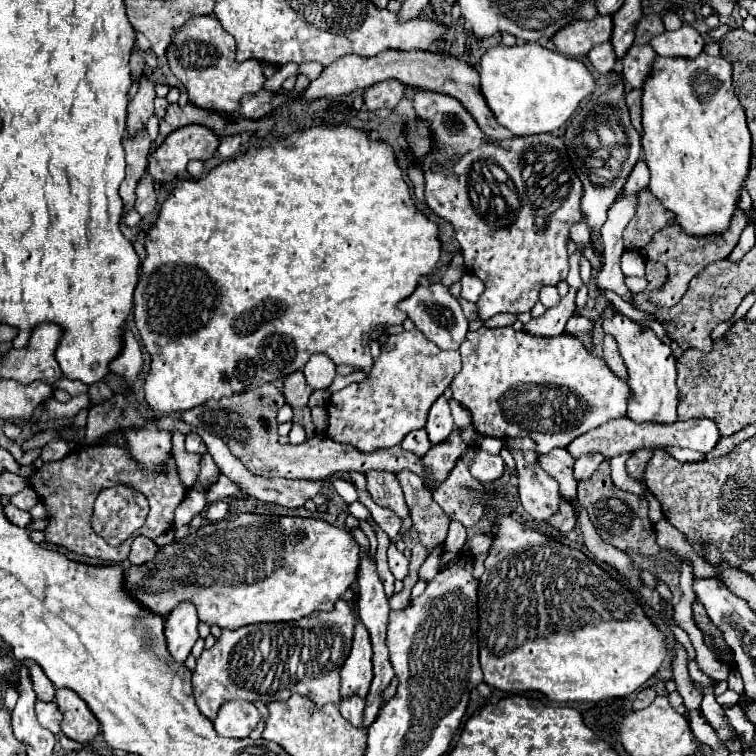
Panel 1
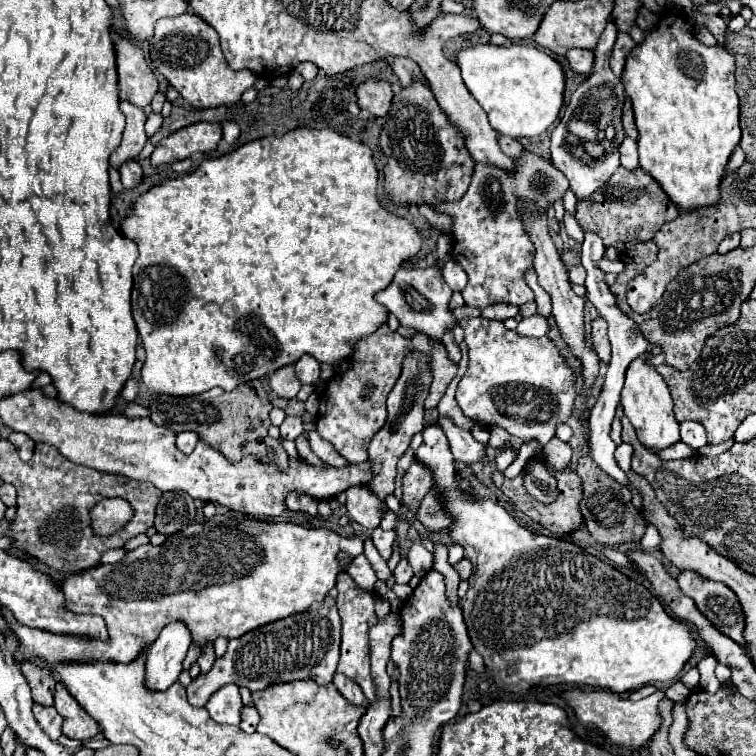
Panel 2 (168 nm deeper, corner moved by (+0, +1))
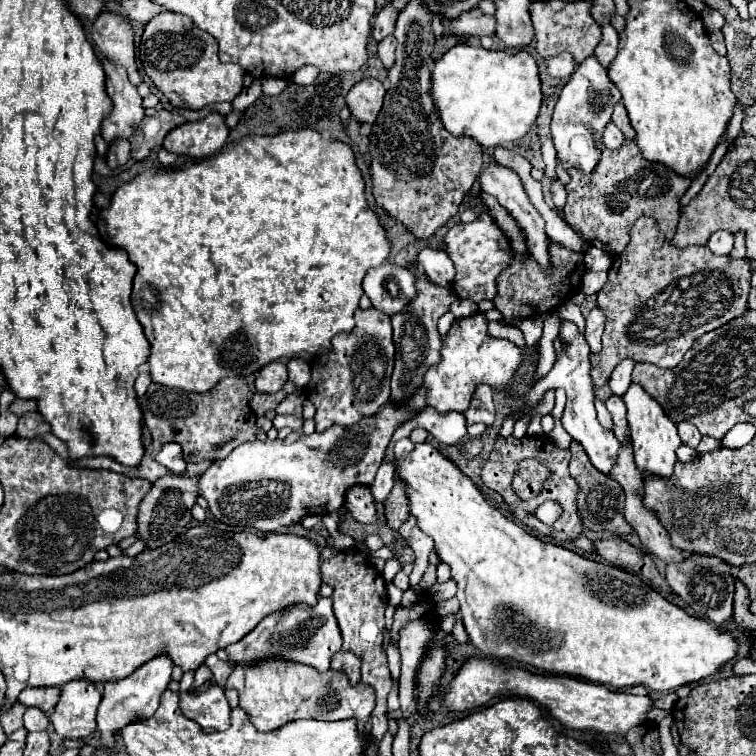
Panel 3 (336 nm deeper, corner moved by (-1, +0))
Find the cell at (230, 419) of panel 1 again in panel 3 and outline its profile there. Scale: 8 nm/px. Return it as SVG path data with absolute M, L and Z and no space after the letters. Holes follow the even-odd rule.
M229 377L209 393L185 393L151 383L147 393L139 399L143 421L151 437L159 443L177 441L185 447L185 461L211 461L227 457L235 447L247 441L267 441L267 433L257 427L255 415L249 407L251 387L245 377Z

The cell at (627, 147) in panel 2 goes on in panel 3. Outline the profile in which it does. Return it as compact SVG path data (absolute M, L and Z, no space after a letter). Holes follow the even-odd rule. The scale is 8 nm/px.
M609 123L607 129L605 129L605 133L603 133L603 143L609 149L621 149L623 143L625 143L625 135L613 123Z

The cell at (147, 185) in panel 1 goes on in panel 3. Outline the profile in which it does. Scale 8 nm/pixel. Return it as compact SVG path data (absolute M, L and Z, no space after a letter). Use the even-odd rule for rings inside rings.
M117 141L117 143L113 143L109 149L115 149L115 157L117 157L117 163L119 163L121 167L125 167L127 161L131 159L129 141Z

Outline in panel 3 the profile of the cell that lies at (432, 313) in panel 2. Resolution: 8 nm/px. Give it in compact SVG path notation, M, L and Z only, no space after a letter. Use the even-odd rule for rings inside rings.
M385 263L377 269L369 269L363 281L363 291L375 309L393 317L417 297L415 281L417 275L407 267Z

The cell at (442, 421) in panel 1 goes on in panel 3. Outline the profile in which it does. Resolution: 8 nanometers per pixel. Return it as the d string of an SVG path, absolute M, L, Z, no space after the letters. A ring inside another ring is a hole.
M419 443L415 445L415 449L399 463L399 477L407 483L407 495L409 495L409 509L411 515L417 517L417 523L421 525L421 531L431 535L435 541L435 551L439 555L441 561L445 561L451 567L451 577L457 581L459 589L457 589L457 599L461 603L461 619L463 625L467 629L467 635L471 639L471 643L487 657L487 659L497 659L503 663L515 663L521 667L535 667L539 671L547 671L547 673L555 673L555 675L567 675L567 677L581 677L585 681L591 683L599 683L599 685L609 685L611 689L625 689L631 685L643 685L647 689L653 691L675 691L681 685L689 685L693 681L699 681L703 677L713 675L721 665L725 665L727 661L733 659L735 651L737 651L737 643L731 639L729 633L721 633L715 629L713 623L701 619L701 617L691 617L689 613L685 613L683 609L679 609L677 605L669 603L667 599L663 599L657 591L653 591L647 583L643 583L639 577L611 567L611 565L603 565L591 559L585 559L565 547L553 545L553 543L545 543L541 539L537 539L535 535L527 533L525 529L521 529L517 523L513 523L511 519L507 519L499 509L491 507L485 497L481 495L481 491L473 485L473 481L459 471L459 467L455 463L451 463L447 457L441 455L441 451L437 451L431 443Z

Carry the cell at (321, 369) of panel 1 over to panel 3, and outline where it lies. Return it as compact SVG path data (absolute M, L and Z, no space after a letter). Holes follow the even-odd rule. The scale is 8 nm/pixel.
M291 359L287 363L287 371L289 371L289 379L295 383L295 387L301 391L305 389L305 385L311 381L311 365L305 359Z

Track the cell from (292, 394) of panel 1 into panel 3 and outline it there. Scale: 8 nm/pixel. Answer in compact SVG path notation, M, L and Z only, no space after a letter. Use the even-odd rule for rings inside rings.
M273 363L265 365L265 369L259 371L255 379L255 387L259 393L277 393L287 383L287 367L285 363Z

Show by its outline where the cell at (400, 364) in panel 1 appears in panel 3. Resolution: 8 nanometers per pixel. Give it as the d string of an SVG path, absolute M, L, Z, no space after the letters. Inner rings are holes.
M357 309L355 329L349 335L333 337L333 351L313 359L313 377L307 385L307 397L317 407L317 433L327 431L331 425L353 427L361 419L373 417L379 407L385 405L395 359L391 335L391 319L385 317L385 313L377 309Z

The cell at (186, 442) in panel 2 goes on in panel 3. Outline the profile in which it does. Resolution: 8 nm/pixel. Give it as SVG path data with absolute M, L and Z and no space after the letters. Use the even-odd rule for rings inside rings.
M165 443L161 447L161 451L155 457L161 465L165 465L167 469L175 471L175 473L183 473L185 471L185 459L183 459L183 447L177 443Z

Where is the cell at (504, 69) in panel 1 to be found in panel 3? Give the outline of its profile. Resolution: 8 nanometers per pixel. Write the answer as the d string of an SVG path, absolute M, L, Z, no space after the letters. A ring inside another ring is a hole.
M457 43L433 67L433 99L439 117L453 135L469 135L483 147L523 139L539 117L543 103L539 67L527 51L487 51Z

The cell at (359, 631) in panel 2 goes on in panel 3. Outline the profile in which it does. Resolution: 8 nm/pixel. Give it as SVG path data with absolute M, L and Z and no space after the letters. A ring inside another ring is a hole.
M353 549L347 553L339 553L337 557L331 557L321 563L323 571L323 583L333 587L333 609L335 617L341 627L343 635L343 649L353 653L355 657L361 659L361 679L365 685L375 689L377 695L377 705L371 713L371 733L373 737L381 739L383 733L387 731L387 695L391 691L391 675L387 667L387 657L381 649L383 643L383 627L385 627L385 607L387 607L387 589L385 589L385 579L381 573L373 569L373 565L365 563L369 561L361 551Z

